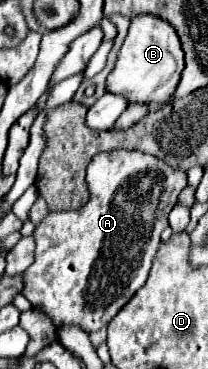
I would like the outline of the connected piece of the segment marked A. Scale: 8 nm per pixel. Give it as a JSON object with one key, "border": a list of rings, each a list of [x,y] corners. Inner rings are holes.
{"border":[[[114,149],[94,155],[86,169],[86,183],[90,191],[86,205],[76,211],[48,213],[36,227],[36,259],[22,273],[22,295],[34,309],[48,315],[56,329],[74,323],[76,327],[82,327],[82,331],[92,333],[106,327],[146,283],[152,259],[160,247],[160,233],[168,227],[168,213],[176,205],[180,191],[186,187],[186,173],[172,169],[148,153]]]}

